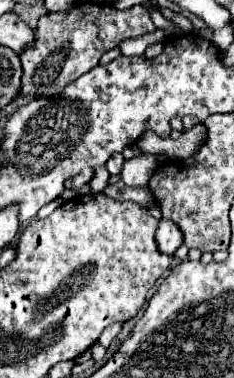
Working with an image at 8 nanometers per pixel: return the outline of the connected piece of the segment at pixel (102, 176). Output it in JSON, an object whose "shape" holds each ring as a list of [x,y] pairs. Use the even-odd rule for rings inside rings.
{"shape":[[[98,166],[98,168],[94,168],[94,178],[90,180],[90,188],[92,188],[92,192],[102,192],[102,188],[108,184],[108,178],[110,178],[110,174],[108,174],[106,166]]]}

